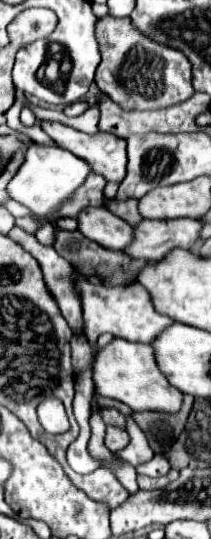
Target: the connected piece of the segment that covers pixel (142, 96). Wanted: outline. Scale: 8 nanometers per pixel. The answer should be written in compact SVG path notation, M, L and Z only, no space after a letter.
M98 18L96 40L100 46L102 62L96 70L98 88L108 94L124 110L152 110L184 102L194 94L190 60L178 50L158 46L146 36L140 36L130 18Z

